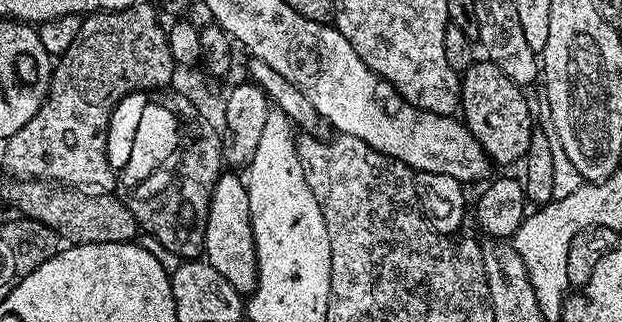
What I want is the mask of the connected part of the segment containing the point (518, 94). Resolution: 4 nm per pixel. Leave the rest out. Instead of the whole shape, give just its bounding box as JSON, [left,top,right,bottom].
[459,59,535,165]

